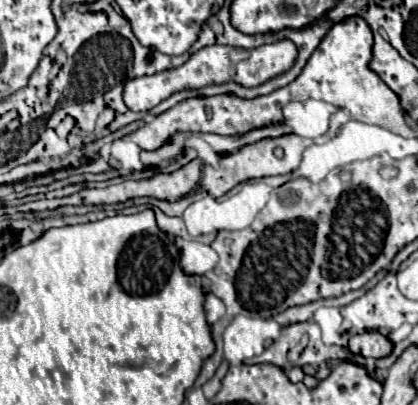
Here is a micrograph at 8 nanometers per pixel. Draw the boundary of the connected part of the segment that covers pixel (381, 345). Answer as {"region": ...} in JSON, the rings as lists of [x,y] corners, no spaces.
{"region":[[[365,331],[349,339],[349,351],[363,357],[375,357],[375,359],[387,357],[391,349],[393,349],[391,339],[381,335],[379,331]]]}

